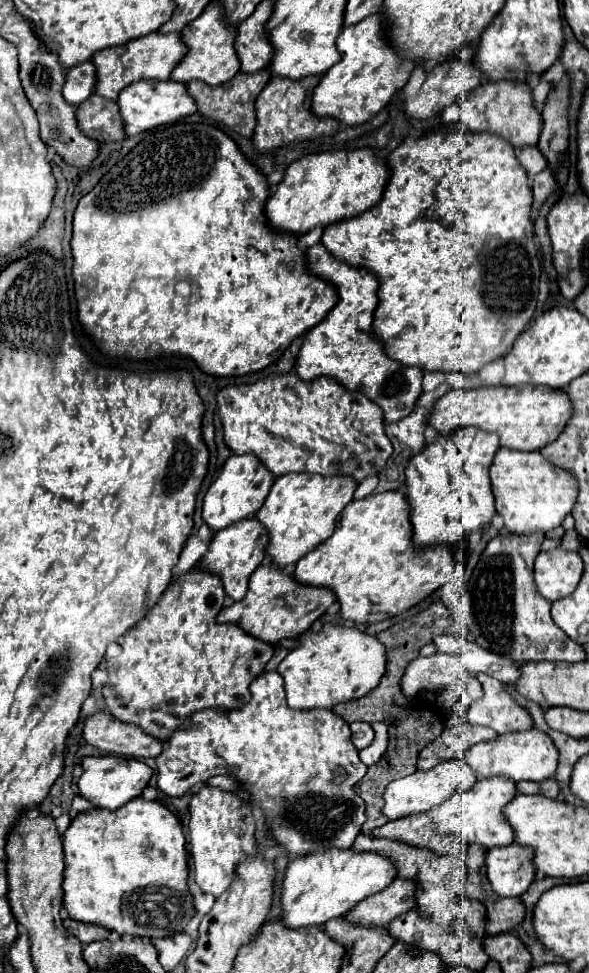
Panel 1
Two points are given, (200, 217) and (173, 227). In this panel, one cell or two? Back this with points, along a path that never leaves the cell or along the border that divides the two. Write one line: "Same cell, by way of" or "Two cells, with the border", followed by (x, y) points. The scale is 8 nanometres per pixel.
Same cell, by way of (201, 208)

